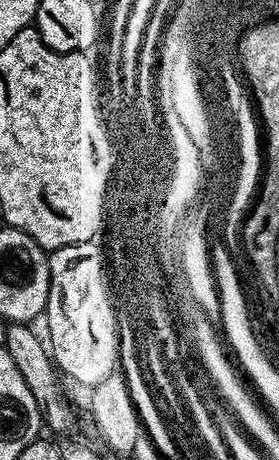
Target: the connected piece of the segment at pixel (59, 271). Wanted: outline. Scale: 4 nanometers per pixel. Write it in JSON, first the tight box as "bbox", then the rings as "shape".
{"bbox":[45,242,120,388],"shape":[[[78,242],[49,254],[51,279],[45,311],[49,349],[56,367],[86,388],[93,388],[116,373],[120,361],[119,332],[105,277],[105,250],[97,243]]]}

